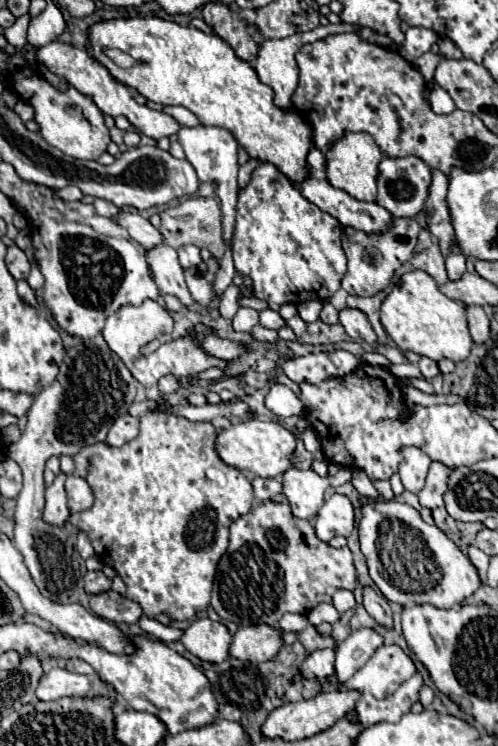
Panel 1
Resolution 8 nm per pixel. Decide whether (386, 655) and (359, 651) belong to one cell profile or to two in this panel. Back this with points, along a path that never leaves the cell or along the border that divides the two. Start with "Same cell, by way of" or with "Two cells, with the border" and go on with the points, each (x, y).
Two cells, with the border (341, 685), (345, 684), (360, 668), (363, 668), (364, 664), (374, 655), (374, 652), (385, 643)

